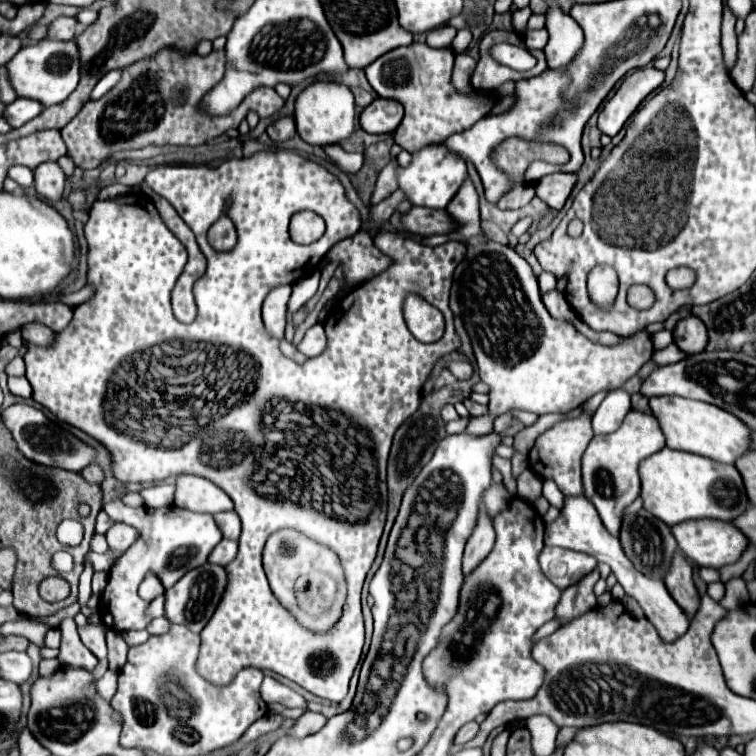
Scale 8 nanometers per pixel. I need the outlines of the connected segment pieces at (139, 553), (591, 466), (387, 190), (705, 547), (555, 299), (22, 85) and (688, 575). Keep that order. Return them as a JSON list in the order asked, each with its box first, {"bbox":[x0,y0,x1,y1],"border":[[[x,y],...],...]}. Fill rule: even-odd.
[{"bbox":[100,499,222,631],"border":[[[120,499],[110,501],[104,505],[104,511],[114,521],[122,521],[138,531],[138,539],[128,547],[128,551],[112,565],[108,575],[108,587],[102,593],[100,601],[100,615],[102,621],[116,629],[116,631],[142,630],[150,619],[144,615],[148,603],[140,599],[138,587],[144,579],[144,573],[152,571],[160,583],[168,589],[180,577],[184,577],[190,569],[196,569],[206,563],[210,551],[220,543],[222,533],[214,523],[212,515],[194,513],[188,509],[180,509],[176,505],[160,507],[160,509],[146,509],[146,507],[126,507]]]},{"bbox":[582,409,664,535],"border":[[[630,409],[624,417],[620,429],[610,435],[594,435],[588,449],[582,457],[582,481],[584,481],[584,495],[596,507],[604,527],[618,535],[622,509],[628,507],[640,495],[640,479],[638,479],[638,463],[660,449],[664,449],[664,435],[654,419],[654,415]]]},{"bbox":[372,159,398,205],"border":[[[392,159],[378,175],[378,181],[376,181],[376,187],[374,187],[374,193],[372,193],[372,205],[380,203],[382,199],[386,199],[392,191],[398,189],[398,181],[396,181],[396,169],[398,169],[398,161]]]},{"bbox":[672,519,748,569],"border":[[[700,519],[700,521],[686,521],[678,523],[672,527],[672,535],[678,541],[678,547],[684,551],[684,555],[700,565],[700,567],[714,567],[720,569],[724,565],[736,563],[744,549],[748,547],[748,539],[732,525],[726,521],[716,521],[716,519]]]},{"bbox":[542,289,576,323],"border":[[[554,289],[552,293],[548,293],[548,295],[544,295],[544,297],[542,297],[542,301],[544,301],[546,309],[550,311],[550,315],[552,315],[554,319],[568,321],[568,323],[572,323],[572,321],[574,321],[576,313],[572,311],[572,307],[570,307],[570,305],[568,305],[568,301],[564,299],[564,295],[562,295],[562,293],[558,293],[556,289]]]},{"bbox":[6,39,80,107],"border":[[[42,39],[34,45],[22,47],[6,65],[10,85],[18,97],[38,99],[44,107],[62,103],[78,85],[80,79],[80,57],[74,41],[52,41]]]},{"bbox":[664,553,700,617],"border":[[[680,553],[674,555],[674,563],[672,563],[664,583],[666,583],[666,589],[670,591],[672,599],[680,605],[680,609],[688,617],[694,617],[700,607],[700,595],[692,581],[692,565]]]}]

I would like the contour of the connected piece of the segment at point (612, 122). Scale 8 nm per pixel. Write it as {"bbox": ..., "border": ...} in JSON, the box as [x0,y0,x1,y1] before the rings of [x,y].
{"bbox":[598,65,664,137],"border":[[[654,65],[628,73],[620,89],[604,103],[598,115],[598,129],[614,137],[622,129],[622,125],[630,119],[630,115],[638,109],[638,105],[656,87],[660,87],[662,81],[664,81],[664,71],[658,71]]]}

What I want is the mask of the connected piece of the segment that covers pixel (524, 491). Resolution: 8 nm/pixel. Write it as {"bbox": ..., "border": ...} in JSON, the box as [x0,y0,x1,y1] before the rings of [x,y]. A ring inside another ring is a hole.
{"bbox":[518,469,542,503],"border":[[[530,469],[522,471],[522,475],[518,477],[518,497],[528,503],[534,503],[540,495],[542,495],[542,481]]]}

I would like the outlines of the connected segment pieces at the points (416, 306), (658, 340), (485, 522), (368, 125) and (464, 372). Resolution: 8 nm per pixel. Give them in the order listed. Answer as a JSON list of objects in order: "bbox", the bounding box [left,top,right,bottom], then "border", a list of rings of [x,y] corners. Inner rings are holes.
[{"bbox":[404,295,444,343],"border":[[[408,295],[406,305],[404,305],[404,315],[406,315],[406,325],[410,333],[424,343],[438,341],[444,333],[444,317],[442,313],[426,303],[418,295]]]},{"bbox":[652,331,672,349],"border":[[[658,331],[652,335],[652,343],[654,343],[654,349],[664,349],[672,343],[672,333],[670,331]]]},{"bbox":[462,511,496,575],"border":[[[480,511],[474,533],[470,535],[470,539],[466,543],[466,551],[464,551],[464,559],[462,559],[464,575],[468,575],[468,571],[474,571],[474,567],[478,567],[478,563],[482,563],[482,559],[486,559],[486,555],[492,551],[494,535],[496,533],[494,533],[492,519],[486,515],[486,511]]]},{"bbox":[360,99,404,133],"border":[[[374,99],[360,113],[360,127],[366,133],[392,133],[404,117],[404,107],[394,99]]]},{"bbox":[448,361,472,379],"border":[[[452,361],[448,369],[450,369],[452,375],[458,377],[458,379],[470,379],[470,377],[472,377],[472,365],[470,365],[470,363],[464,363],[464,361]]]}]

